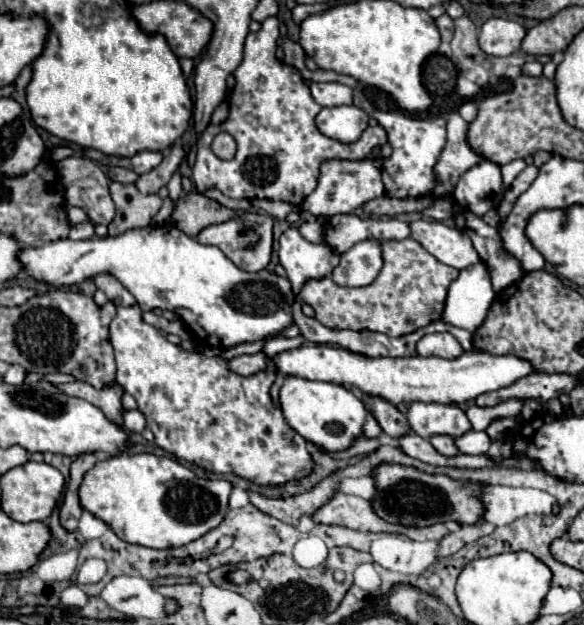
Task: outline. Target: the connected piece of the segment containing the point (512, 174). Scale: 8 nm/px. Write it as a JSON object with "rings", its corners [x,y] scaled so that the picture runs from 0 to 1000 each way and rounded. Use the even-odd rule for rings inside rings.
{"rings":[[[884,254],[884,258],[873,258],[870,264],[863,264],[863,267],[860,267],[860,286],[863,286],[863,296],[873,299],[873,293],[884,286],[884,280],[887,280],[890,274],[897,274],[897,267],[901,267],[901,261],[897,261],[894,254]]]}

